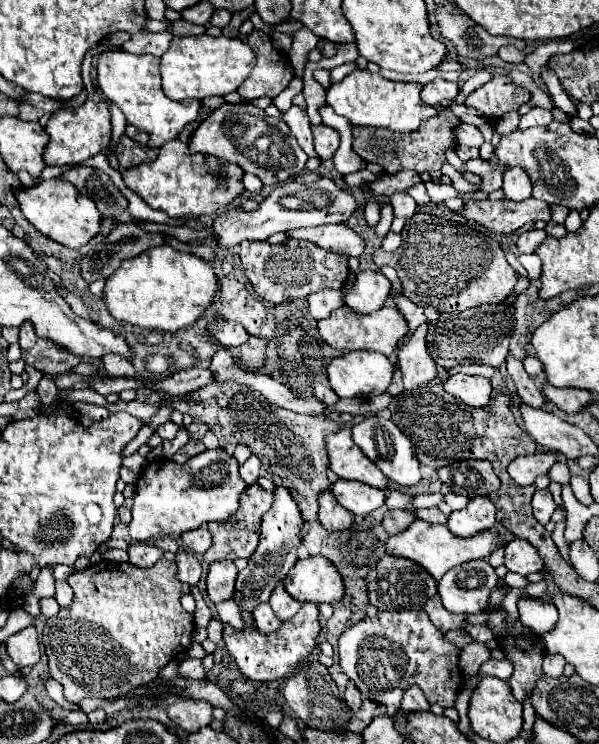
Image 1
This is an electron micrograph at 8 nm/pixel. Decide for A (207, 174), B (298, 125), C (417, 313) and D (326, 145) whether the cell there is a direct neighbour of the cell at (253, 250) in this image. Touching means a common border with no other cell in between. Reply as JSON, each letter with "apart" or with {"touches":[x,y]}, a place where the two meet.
{"A":"apart","B":"apart","C":"apart","D":"apart"}

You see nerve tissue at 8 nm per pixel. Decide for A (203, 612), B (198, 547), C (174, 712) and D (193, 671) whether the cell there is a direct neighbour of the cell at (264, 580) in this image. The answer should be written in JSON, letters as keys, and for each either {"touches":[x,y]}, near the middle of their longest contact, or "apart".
{"A":"apart","B":"apart","C":"apart","D":"apart"}

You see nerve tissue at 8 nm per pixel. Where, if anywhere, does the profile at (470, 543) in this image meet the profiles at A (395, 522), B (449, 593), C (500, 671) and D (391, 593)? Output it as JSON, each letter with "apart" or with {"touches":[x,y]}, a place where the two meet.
{"A":{"touches":[404,529]},"B":{"touches":[459,564]},"C":"apart","D":{"touches":[416,562]}}

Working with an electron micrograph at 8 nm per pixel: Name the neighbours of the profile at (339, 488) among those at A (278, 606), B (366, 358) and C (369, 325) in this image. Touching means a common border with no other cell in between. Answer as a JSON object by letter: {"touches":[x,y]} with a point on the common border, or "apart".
{"A":"apart","B":"apart","C":"apart"}

